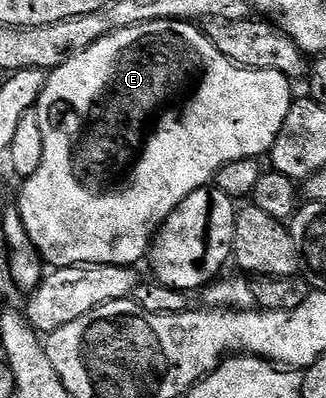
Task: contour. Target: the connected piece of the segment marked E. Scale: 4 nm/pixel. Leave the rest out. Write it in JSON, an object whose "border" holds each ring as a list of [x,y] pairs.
{"border":[[[146,21],[143,25],[134,25],[102,37],[93,43],[81,55],[73,55],[69,63],[61,63],[61,67],[47,73],[47,82],[39,96],[39,104],[35,106],[37,119],[41,122],[41,140],[45,143],[45,151],[41,154],[41,167],[33,171],[31,177],[22,182],[23,190],[19,193],[17,206],[25,230],[29,238],[42,254],[48,266],[61,265],[130,265],[138,266],[139,260],[148,256],[155,234],[162,227],[163,221],[169,219],[173,210],[193,197],[198,189],[210,186],[214,182],[217,171],[237,159],[253,157],[256,159],[270,154],[273,143],[285,123],[285,115],[289,115],[293,94],[291,94],[292,78],[281,71],[269,69],[247,69],[235,65],[214,46],[203,33],[198,24],[189,21]]]}

